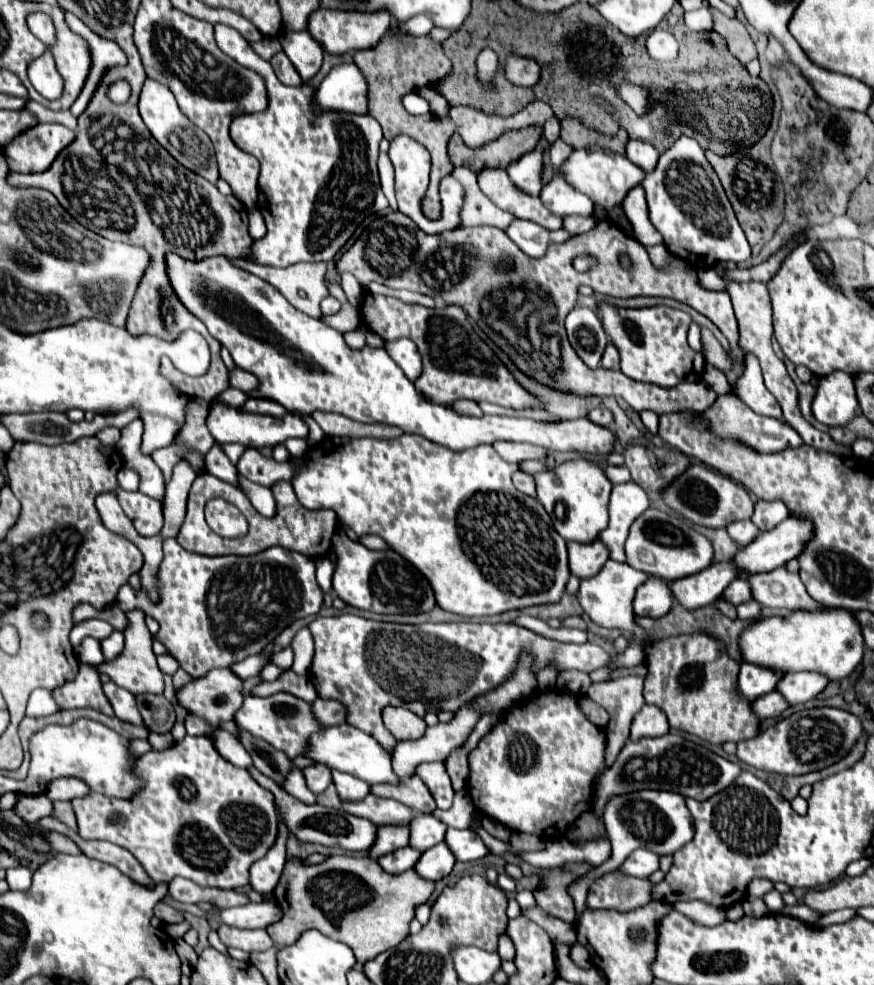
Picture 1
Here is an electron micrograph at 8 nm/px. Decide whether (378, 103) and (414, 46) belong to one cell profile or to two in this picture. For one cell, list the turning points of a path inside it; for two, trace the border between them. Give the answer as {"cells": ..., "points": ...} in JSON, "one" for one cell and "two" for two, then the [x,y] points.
{"cells":"one","points":[[387,78]]}

